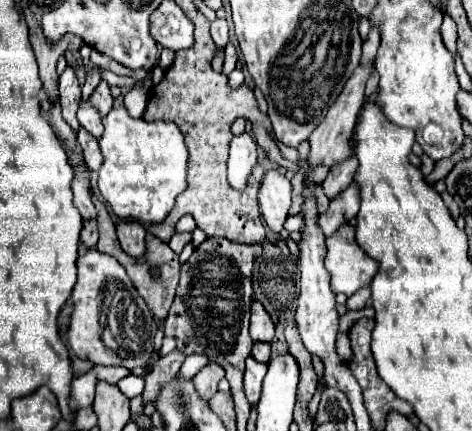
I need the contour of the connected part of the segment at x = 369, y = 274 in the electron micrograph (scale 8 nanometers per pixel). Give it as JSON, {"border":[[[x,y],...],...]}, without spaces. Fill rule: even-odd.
{"border":[[[344,222],[332,236],[326,236],[326,246],[328,246],[328,252],[326,252],[326,258],[324,258],[324,266],[332,276],[332,292],[334,294],[342,292],[350,298],[358,288],[364,288],[372,282],[372,278],[378,270],[378,262],[374,258],[370,258],[358,246],[358,242],[354,238],[354,226]]]}

